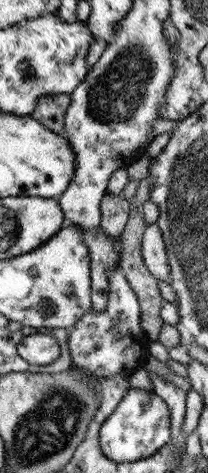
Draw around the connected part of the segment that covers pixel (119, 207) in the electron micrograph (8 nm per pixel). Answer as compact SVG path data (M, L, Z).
M106 194L100 203L100 228L109 237L120 237L130 220L130 201L121 194Z

